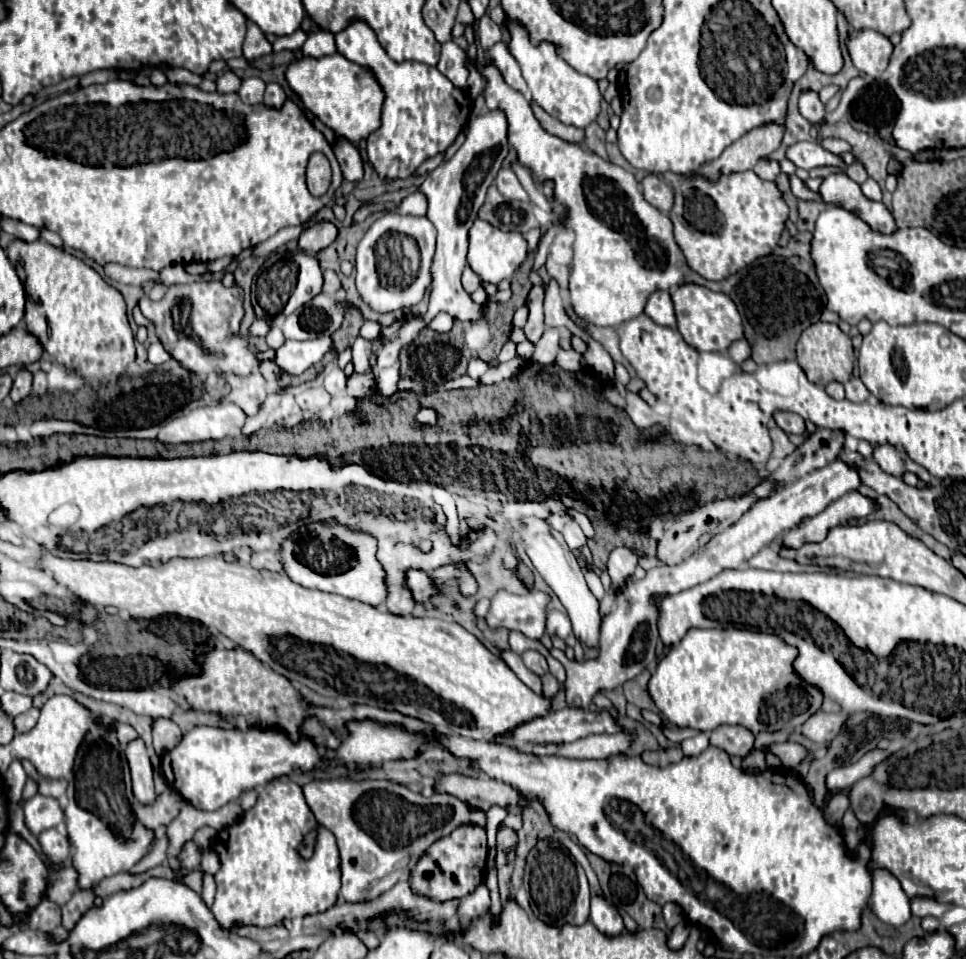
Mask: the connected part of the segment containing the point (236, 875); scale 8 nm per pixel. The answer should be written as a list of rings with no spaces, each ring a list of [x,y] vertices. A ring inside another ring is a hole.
[[[271,780],[263,788],[259,788],[257,804],[243,814],[239,822],[229,826],[227,830],[219,830],[213,844],[213,852],[219,856],[219,870],[215,874],[217,894],[213,904],[213,916],[225,930],[235,930],[235,926],[281,926],[285,918],[297,918],[307,914],[317,914],[329,910],[337,898],[341,888],[341,858],[335,844],[335,836],[331,830],[321,826],[315,814],[309,810],[301,786],[295,782]],[[315,830],[315,848],[311,858],[299,856],[299,844],[303,838]]]

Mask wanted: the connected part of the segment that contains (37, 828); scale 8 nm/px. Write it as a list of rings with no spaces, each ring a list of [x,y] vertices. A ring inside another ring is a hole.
[[[41,794],[23,802],[23,810],[25,810],[25,824],[29,826],[29,830],[33,834],[41,834],[43,830],[55,828],[55,826],[63,824],[63,820],[65,820],[65,814],[59,806],[59,800],[45,798]]]

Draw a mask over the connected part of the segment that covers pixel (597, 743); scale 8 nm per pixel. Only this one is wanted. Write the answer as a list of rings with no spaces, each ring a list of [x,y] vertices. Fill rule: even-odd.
[[[591,734],[571,743],[536,744],[533,753],[538,756],[560,755],[565,758],[605,758],[609,754],[625,752],[633,740],[633,734]]]

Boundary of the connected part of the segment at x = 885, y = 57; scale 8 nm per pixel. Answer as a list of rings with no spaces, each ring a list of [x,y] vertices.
[[[853,30],[847,40],[847,48],[857,70],[877,78],[889,66],[893,54],[893,44],[887,36],[877,34],[875,30]]]

